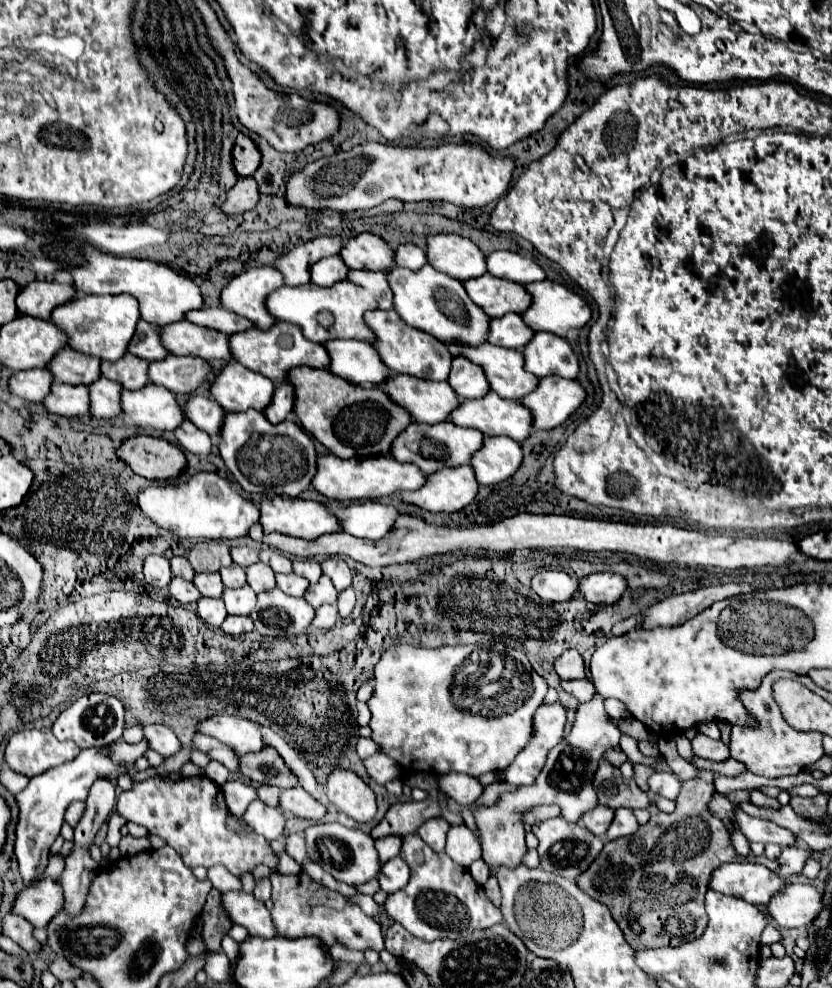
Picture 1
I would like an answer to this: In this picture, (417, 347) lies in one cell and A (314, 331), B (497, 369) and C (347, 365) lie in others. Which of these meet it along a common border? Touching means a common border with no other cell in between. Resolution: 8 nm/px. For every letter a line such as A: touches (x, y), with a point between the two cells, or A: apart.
A: touches (369, 326)
B: touches (449, 350)
C: touches (382, 360)

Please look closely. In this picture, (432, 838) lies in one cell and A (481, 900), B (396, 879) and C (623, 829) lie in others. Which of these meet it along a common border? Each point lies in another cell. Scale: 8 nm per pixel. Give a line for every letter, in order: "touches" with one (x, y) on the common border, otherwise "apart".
A: touches (428, 844)
B: apart
C: apart

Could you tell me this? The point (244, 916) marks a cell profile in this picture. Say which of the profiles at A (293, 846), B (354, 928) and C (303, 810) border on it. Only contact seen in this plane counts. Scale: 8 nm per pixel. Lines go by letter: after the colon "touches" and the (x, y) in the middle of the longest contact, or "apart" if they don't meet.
A: apart
B: touches (274, 923)
C: apart

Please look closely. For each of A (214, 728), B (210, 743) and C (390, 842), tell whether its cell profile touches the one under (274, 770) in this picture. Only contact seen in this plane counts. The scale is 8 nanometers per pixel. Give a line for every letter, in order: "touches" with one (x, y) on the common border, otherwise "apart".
A: touches (254, 751)
B: touches (239, 765)
C: apart

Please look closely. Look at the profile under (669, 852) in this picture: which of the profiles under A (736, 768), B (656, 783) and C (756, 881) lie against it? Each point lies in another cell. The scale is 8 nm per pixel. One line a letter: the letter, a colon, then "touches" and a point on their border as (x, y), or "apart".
A: touches (707, 768)
B: touches (680, 790)
C: touches (738, 862)

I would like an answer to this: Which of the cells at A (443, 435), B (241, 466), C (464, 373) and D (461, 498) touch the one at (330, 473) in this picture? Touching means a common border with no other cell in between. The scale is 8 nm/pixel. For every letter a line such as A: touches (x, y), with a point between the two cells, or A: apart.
A: touches (408, 462)
B: touches (316, 471)
C: apart
D: touches (417, 489)

